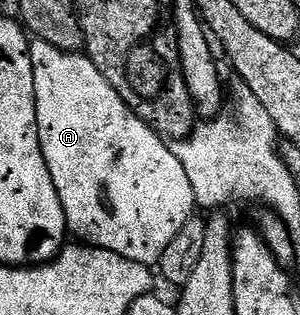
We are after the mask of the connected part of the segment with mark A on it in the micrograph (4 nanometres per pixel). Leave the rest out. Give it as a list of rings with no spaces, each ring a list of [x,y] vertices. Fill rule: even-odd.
[[[32,39],[30,46],[39,141],[41,150],[45,154],[45,162],[49,166],[49,174],[53,174],[53,186],[57,186],[57,198],[61,198],[61,206],[65,210],[68,233],[76,241],[101,250],[113,250],[113,254],[121,254],[121,258],[129,258],[133,262],[148,266],[158,265],[161,254],[165,254],[165,246],[169,246],[169,242],[173,242],[173,238],[177,238],[177,230],[181,230],[181,226],[185,226],[185,222],[192,220],[197,212],[193,198],[193,186],[185,174],[185,169],[181,167],[181,162],[177,162],[172,145],[158,132],[154,132],[144,120],[137,118],[137,114],[133,114],[133,110],[129,110],[129,106],[117,94],[117,90],[113,90],[113,86],[109,86],[105,74],[101,74],[101,70],[97,70],[97,66],[93,66],[93,62],[86,54],[57,50],[57,46],[49,46],[49,42],[41,42],[37,39]]]

